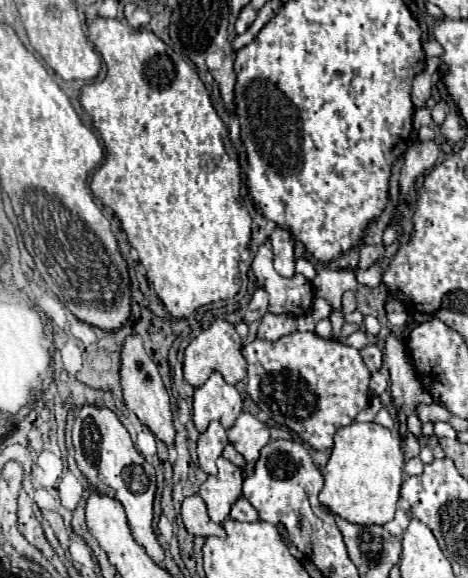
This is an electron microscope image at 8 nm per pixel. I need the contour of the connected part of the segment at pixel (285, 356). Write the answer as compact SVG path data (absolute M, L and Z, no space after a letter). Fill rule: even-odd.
M289 333L277 341L255 339L243 347L247 359L247 391L257 407L277 425L285 425L301 437L307 445L319 451L333 447L333 435L337 429L351 425L361 409L369 403L369 379L371 373L365 367L357 349L347 347L335 339L323 339L315 333Z

